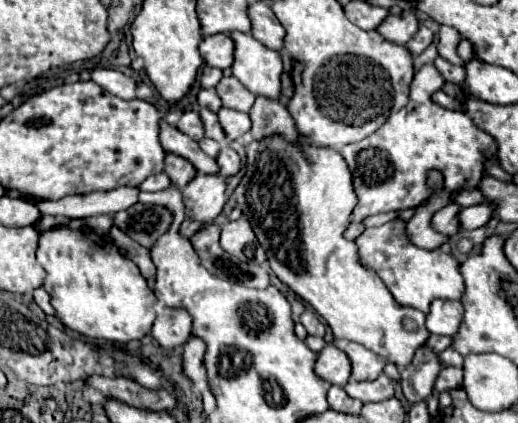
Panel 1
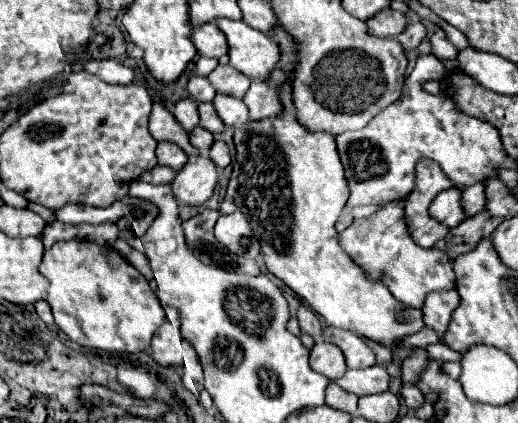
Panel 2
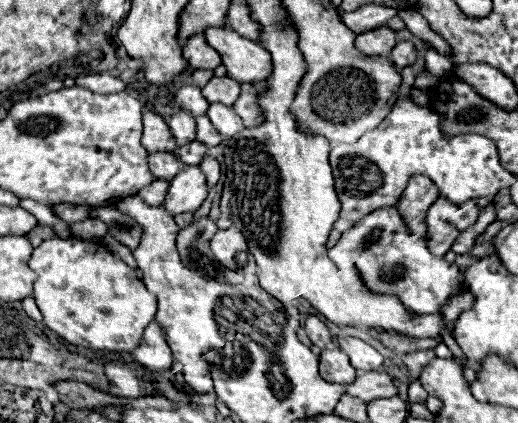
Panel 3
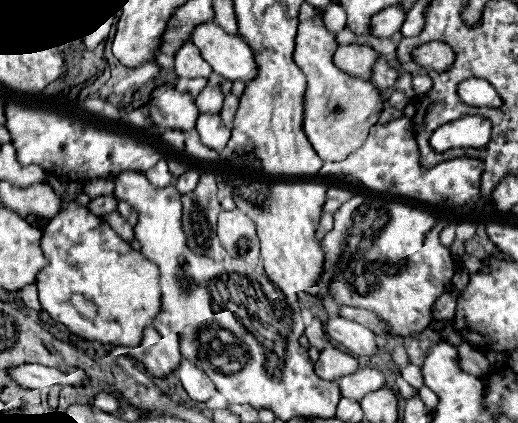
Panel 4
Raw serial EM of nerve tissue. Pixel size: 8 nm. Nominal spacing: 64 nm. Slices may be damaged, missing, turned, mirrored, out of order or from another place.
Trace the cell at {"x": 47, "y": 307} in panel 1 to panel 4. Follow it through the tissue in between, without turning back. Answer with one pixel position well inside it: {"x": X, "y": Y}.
{"x": 30, "y": 295}

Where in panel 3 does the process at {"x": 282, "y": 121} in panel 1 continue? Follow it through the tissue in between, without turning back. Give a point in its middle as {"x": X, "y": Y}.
{"x": 247, "y": 106}

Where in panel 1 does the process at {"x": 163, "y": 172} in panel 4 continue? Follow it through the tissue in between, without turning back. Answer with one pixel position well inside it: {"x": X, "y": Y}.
{"x": 155, "y": 183}

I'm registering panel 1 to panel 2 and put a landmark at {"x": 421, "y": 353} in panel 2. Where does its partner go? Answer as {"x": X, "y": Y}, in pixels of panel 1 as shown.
{"x": 424, "y": 362}

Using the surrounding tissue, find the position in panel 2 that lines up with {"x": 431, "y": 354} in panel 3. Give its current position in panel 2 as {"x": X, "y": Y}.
{"x": 421, "y": 350}

